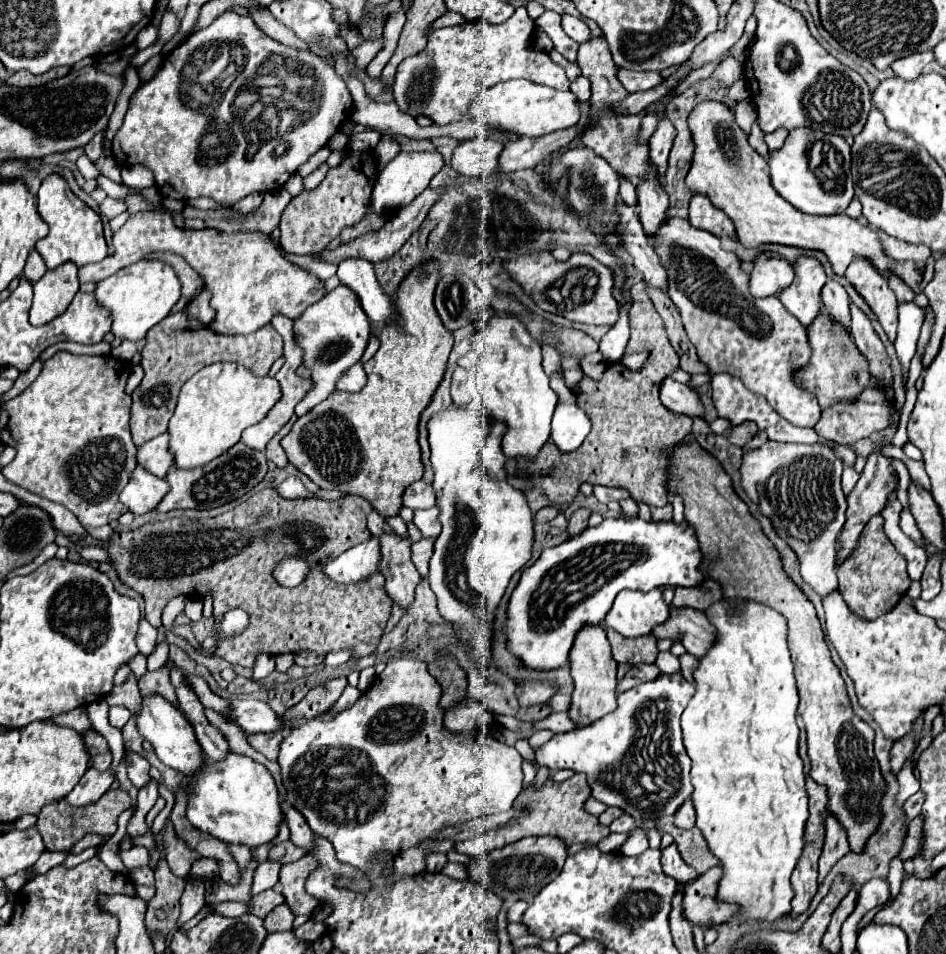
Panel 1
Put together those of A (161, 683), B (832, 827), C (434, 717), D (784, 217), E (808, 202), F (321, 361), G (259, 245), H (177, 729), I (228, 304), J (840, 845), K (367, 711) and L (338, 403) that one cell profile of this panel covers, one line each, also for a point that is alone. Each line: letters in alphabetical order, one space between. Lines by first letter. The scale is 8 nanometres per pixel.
A
B J
C K
D
E
F
G I
H
L

